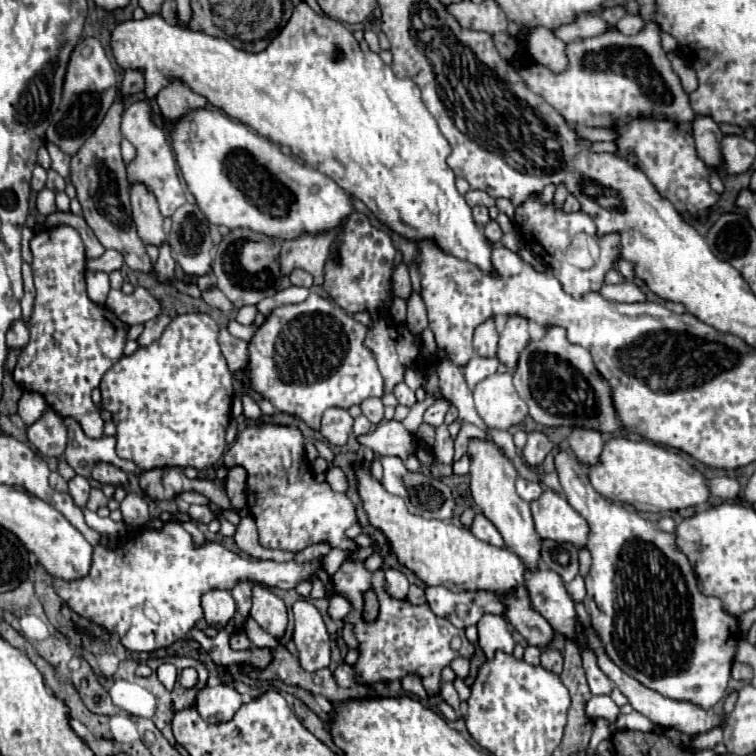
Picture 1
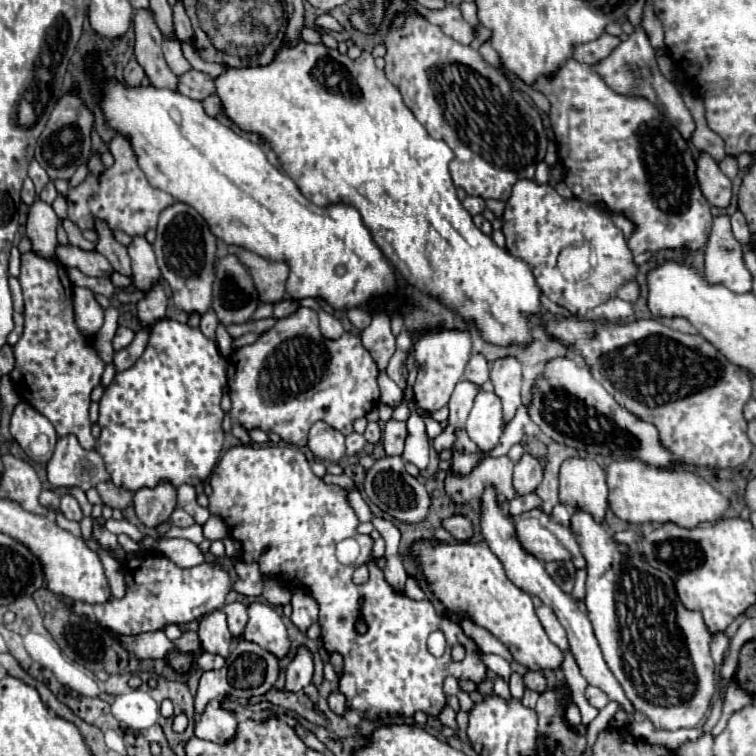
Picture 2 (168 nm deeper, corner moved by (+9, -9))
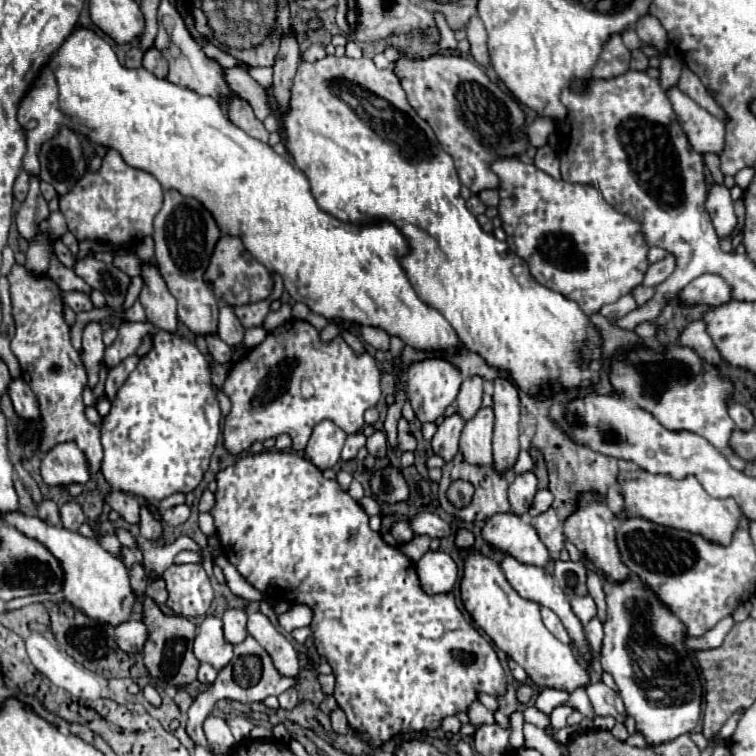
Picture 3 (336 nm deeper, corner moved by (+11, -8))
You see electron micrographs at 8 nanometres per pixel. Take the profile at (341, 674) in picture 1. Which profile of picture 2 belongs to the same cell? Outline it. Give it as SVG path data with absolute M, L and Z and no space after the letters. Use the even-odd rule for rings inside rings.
M340 691L330 693L330 697L328 697L328 705L330 705L330 709L332 709L334 713L338 713L338 715L342 715L342 713L346 711L346 699L344 699L344 695L342 695Z

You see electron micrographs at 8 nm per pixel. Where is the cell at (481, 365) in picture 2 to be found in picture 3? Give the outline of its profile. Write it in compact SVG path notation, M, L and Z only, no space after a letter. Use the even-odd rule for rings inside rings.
M478 376L464 378L456 404L458 404L458 414L464 420L474 418L482 406L482 378L478 378Z

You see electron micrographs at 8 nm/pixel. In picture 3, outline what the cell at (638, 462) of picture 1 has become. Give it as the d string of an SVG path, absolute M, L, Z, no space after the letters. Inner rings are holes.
M646 470L642 472L620 472L618 484L622 486L624 508L634 516L642 516L656 524L664 524L676 530L688 530L714 544L730 544L734 530L740 524L742 510L734 498L712 498L694 476L676 480L672 476L656 476Z

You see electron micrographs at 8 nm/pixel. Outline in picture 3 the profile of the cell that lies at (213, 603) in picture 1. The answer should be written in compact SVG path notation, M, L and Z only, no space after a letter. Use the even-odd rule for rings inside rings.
M206 616L198 626L198 636L194 640L194 654L200 662L222 670L232 660L232 646L222 636L222 620L216 616Z

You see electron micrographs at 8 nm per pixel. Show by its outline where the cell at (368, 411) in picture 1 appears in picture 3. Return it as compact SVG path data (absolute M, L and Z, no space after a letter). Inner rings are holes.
M374 432L374 434L368 438L366 448L368 448L368 452L370 452L372 456L384 458L384 456L386 456L386 436L384 436L384 432Z

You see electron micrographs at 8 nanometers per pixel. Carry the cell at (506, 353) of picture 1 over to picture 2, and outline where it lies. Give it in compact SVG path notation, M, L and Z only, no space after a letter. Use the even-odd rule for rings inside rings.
M500 357L490 363L490 379L494 383L494 391L502 399L504 419L510 421L516 409L522 405L520 389L522 389L522 365L516 357Z

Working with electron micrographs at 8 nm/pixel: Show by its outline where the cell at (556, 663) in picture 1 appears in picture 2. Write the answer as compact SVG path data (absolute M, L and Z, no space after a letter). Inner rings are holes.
M528 671L526 675L524 675L524 685L528 687L528 689L532 689L532 691L536 691L536 693L542 693L542 691L546 691L546 677L544 677L544 673L542 671Z

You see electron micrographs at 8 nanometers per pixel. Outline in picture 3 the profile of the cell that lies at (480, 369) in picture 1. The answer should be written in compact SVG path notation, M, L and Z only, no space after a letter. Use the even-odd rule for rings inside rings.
M458 412L452 414L450 418L444 418L444 422L438 426L438 432L432 438L432 450L444 462L450 462L456 456L462 426L464 426L464 420L460 418Z

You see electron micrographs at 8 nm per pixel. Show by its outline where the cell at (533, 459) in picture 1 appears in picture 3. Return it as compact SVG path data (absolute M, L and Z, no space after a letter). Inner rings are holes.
M526 472L526 474L520 474L514 478L514 482L508 488L508 500L510 500L510 510L516 516L528 514L528 508L536 494L536 486L538 486L538 480L536 480L534 472Z

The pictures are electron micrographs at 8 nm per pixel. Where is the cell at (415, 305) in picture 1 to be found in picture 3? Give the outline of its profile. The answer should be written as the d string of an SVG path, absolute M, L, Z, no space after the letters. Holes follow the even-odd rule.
M400 386L400 392L396 394L396 404L392 404L388 408L388 416L386 416L386 422L384 422L384 428L386 428L386 436L388 436L388 442L392 446L396 446L396 424L400 420L400 410L402 410L402 404L404 404L404 390Z

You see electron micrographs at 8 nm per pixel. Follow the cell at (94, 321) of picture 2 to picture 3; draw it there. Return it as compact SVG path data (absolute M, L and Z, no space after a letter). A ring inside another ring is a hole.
M88 324L84 328L84 336L82 336L82 352L80 352L80 360L86 368L88 374L88 386L94 388L98 382L98 372L100 372L100 364L104 360L104 342L102 342L102 330L98 324Z

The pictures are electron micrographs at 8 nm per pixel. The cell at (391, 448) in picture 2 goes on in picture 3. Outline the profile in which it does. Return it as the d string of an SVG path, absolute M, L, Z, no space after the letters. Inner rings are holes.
M400 418L400 422L398 422L398 450L406 452L406 450L414 450L414 448L416 448L416 440L410 434L408 422L404 418Z

